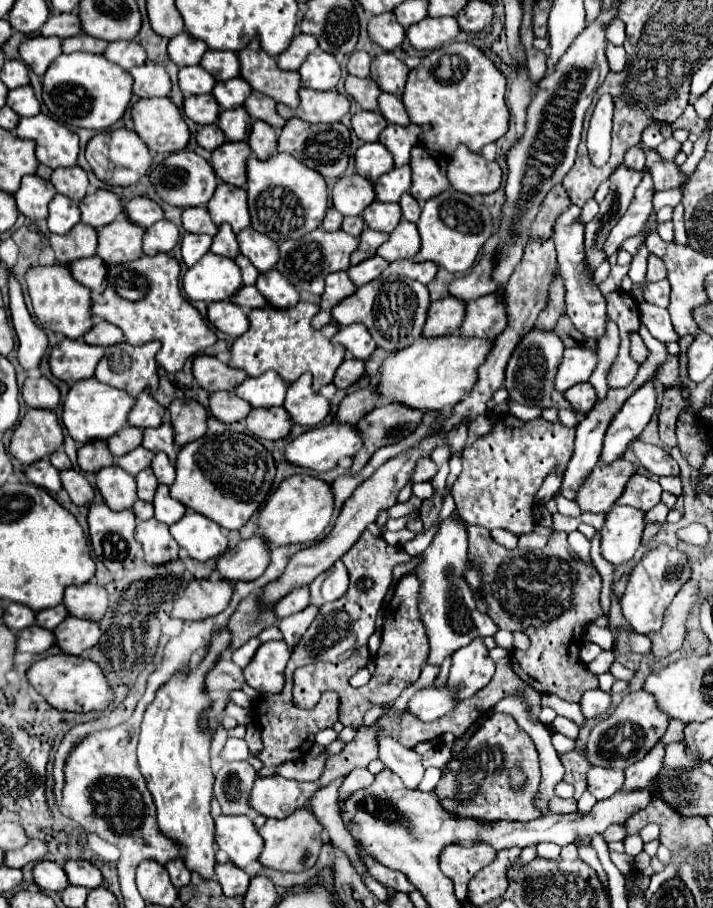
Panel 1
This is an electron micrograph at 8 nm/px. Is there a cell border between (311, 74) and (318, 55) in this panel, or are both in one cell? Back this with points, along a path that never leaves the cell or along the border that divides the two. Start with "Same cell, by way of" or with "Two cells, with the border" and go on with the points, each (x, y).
Same cell, by way of (315, 65)

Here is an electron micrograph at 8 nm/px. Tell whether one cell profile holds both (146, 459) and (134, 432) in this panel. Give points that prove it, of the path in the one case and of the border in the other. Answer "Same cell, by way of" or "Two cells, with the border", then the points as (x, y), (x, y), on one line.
Two cells, with the border (116, 461), (118, 457), (122, 457), (122, 455), (126, 455), (126, 453), (130, 453), (130, 451), (134, 451), (134, 449), (141, 446)

